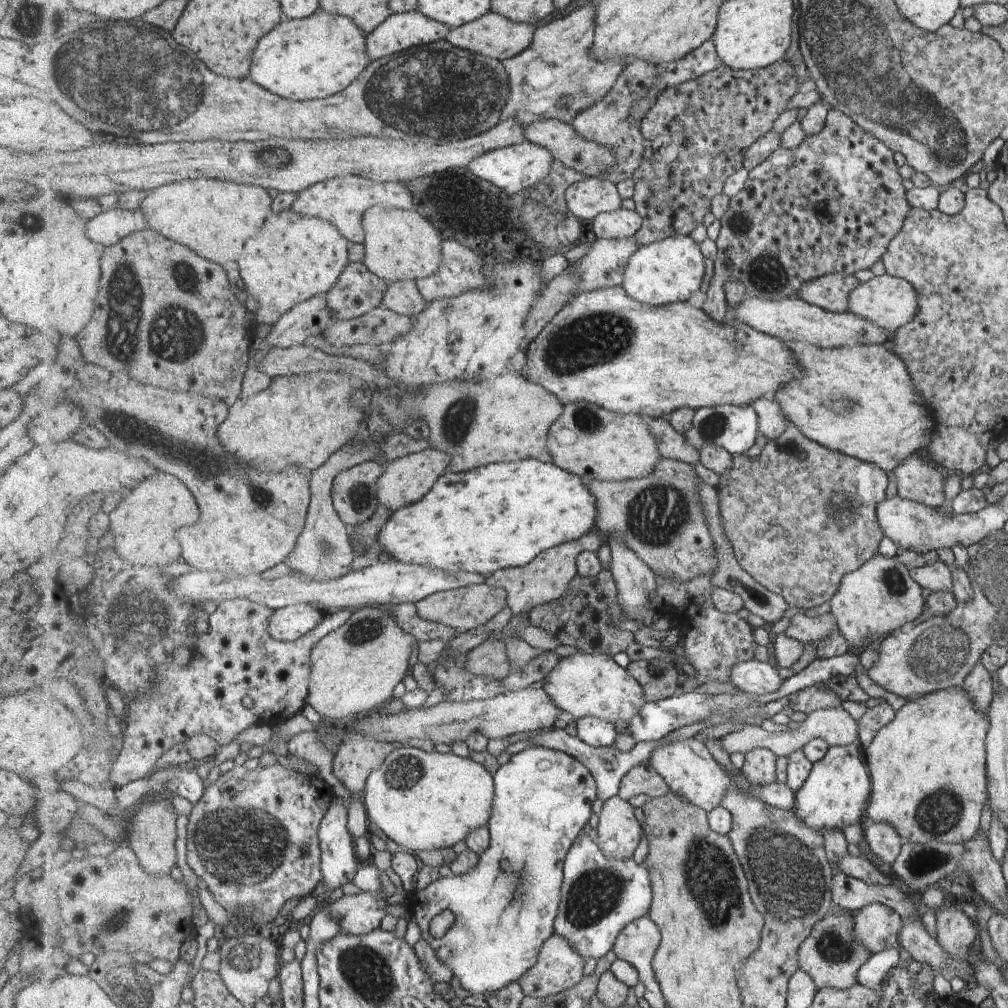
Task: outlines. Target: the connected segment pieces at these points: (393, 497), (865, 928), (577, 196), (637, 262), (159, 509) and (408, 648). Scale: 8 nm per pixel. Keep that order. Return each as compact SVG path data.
M431 447L386 463L386 471L378 480L378 495L381 505L387 505L391 512L421 500L438 482L439 477L450 466L452 454Z
M874 904L859 909L854 915L852 934L873 955L897 949L897 939L902 930L902 917L887 905Z
M585 177L567 189L568 208L581 220L594 220L601 213L621 209L618 185L605 177Z
M679 233L640 247L630 258L623 286L635 300L656 307L689 300L701 288L703 278L705 256L700 244L691 236Z
M157 470L118 498L117 507L108 515L112 536L107 541L115 545L115 552L125 560L165 567L182 558L178 530L197 524L201 515L193 492L183 481L167 471Z
M367 605L359 607L353 612L352 617L349 618L349 620L346 620L337 630L331 631L325 636L325 638L323 638L323 640L320 640L314 648L314 652L312 653L312 677L310 678L307 703L309 703L312 708L322 716L329 716L329 718L332 718L331 722L336 723L354 721L356 718L367 716L372 712L379 710L379 708L393 698L393 690L395 690L395 686L405 678L405 674L407 674L407 670L409 670L409 658L411 658L411 652L413 652L413 644L415 644L415 641L419 643L419 640L417 640L414 634L407 632L398 623L398 620L389 612L387 606Z

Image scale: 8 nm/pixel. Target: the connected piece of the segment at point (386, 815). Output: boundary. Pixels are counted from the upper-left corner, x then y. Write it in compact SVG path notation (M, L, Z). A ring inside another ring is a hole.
M398 746L381 768L369 774L363 804L370 820L391 841L417 854L455 846L473 831L488 826L495 789L492 772L471 757Z

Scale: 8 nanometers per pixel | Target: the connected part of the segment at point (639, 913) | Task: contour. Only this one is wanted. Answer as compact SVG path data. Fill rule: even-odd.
M583 832L575 839L564 863L564 883L554 934L565 937L571 948L574 948L574 951L578 952L585 960L587 958L599 960L607 952L611 952L619 934L628 924L648 914L653 895L650 870L645 861L637 864L633 859L626 861L608 859L602 853L598 843L595 844Z

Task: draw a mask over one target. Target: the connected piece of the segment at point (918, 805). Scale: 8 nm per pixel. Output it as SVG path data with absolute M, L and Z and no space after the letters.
M947 688L910 698L894 717L877 733L866 748L867 764L871 769L873 791L866 808L866 822L888 822L898 835L914 843L929 839L942 843L965 843L978 832L979 814L985 804L985 763L983 738L987 720L973 708L963 688Z

